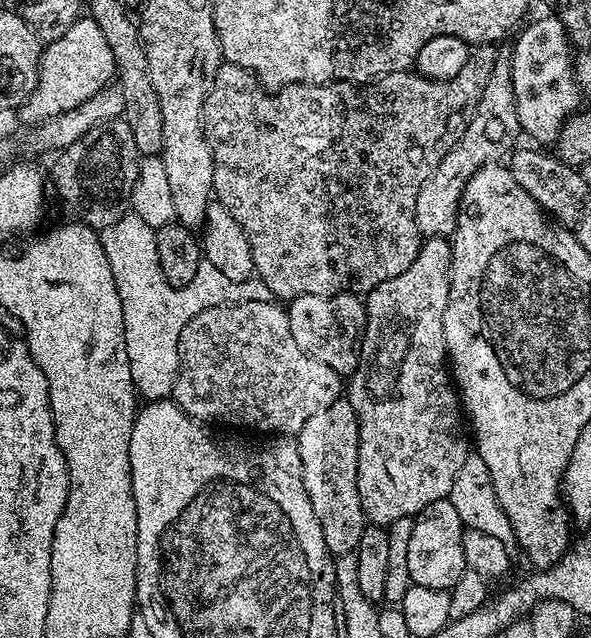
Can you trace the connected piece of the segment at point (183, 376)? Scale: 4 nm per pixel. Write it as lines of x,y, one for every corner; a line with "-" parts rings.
273,300
269,301
239,301
237,303
227,303
225,305
217,305
211,309
200,311
200,315
196,315
184,327
184,331
180,331
180,339
178,340
178,377
174,380
174,388
172,390
172,401
187,416
193,418
199,423
207,423
206,421
219,421
222,425
231,425
234,429
255,429
258,433
290,433
296,435
304,427
304,423
308,423
308,419
312,419
312,415
316,415
316,411
331,408
335,404
334,401
338,397
338,392
343,392
343,378
336,371
332,371
332,367
322,365
316,359
312,359
308,355
304,355
304,351
300,351
300,347
296,347
296,339
292,339
292,333
288,327
288,319
286,318
286,309
283,306
274,305

